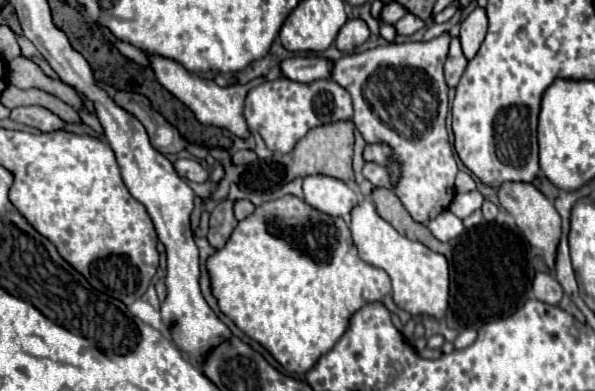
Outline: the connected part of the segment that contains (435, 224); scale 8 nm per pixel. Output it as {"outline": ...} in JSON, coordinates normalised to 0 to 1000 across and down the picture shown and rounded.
{"outline":[[[743,540],[733,560],[726,560],[719,570],[719,586],[726,591],[726,601],[739,616],[756,616],[763,606],[770,606],[780,591],[776,560],[766,555],[760,540]]]}

